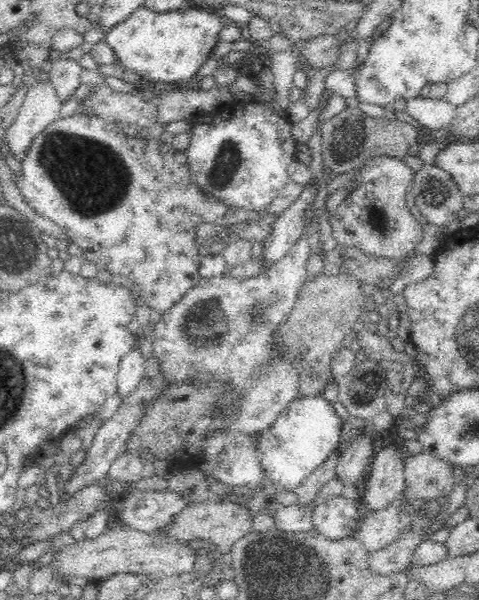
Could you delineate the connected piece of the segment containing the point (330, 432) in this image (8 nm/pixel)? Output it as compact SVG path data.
M320 395L312 397L299 396L294 402L291 402L266 431L262 433L258 443L258 452L260 453L261 466L264 476L269 478L281 491L294 491L301 482L303 482L316 468L319 468L323 461L337 449L343 450L341 440L343 419L337 416L333 405Z

